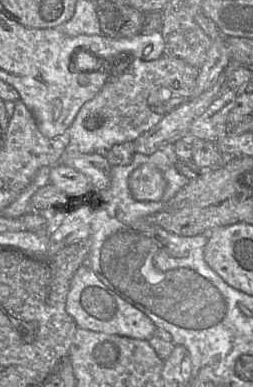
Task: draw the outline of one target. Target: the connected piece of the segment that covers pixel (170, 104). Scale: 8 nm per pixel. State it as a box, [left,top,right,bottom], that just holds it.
[66,55,200,153]

